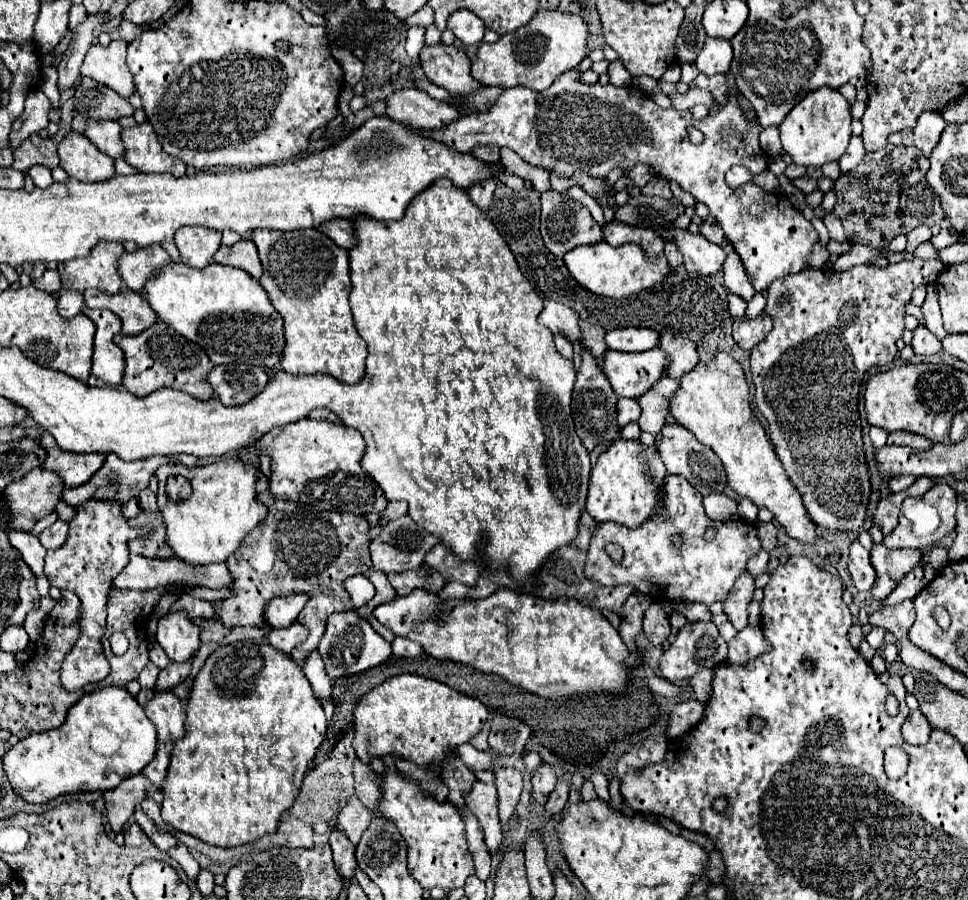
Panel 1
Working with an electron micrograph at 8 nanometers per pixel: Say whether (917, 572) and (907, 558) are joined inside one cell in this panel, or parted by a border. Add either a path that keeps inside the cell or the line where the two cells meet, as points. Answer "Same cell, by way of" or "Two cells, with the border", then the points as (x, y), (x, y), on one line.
Two cells, with the border (882, 604), (891, 595), (891, 592), (895, 590), (895, 588), (899, 585), (899, 582), (913, 568), (915, 568), (915, 566), (920, 565)

